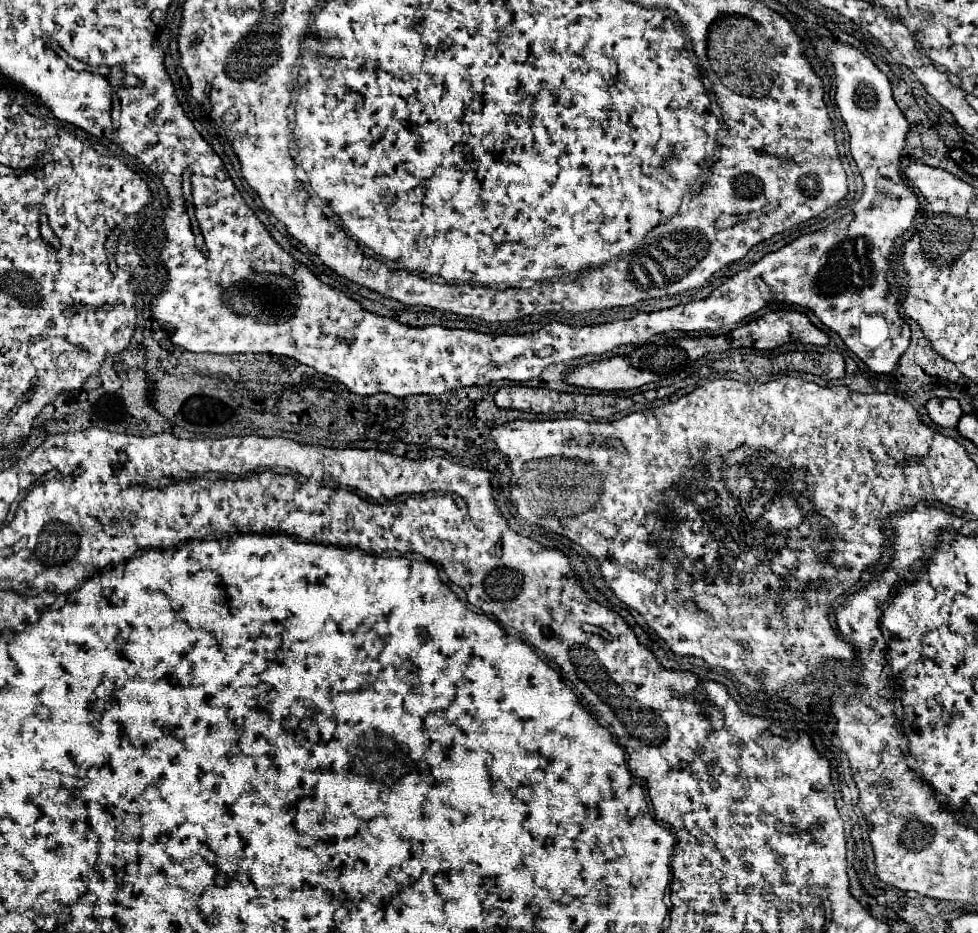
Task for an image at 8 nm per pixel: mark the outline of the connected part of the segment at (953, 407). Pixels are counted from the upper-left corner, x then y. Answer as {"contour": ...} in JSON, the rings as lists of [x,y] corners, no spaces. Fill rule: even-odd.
{"contour":[[[933,397],[925,403],[925,409],[927,409],[929,417],[933,419],[933,423],[937,423],[941,427],[957,427],[957,423],[961,419],[961,407],[959,407],[957,399]]]}

